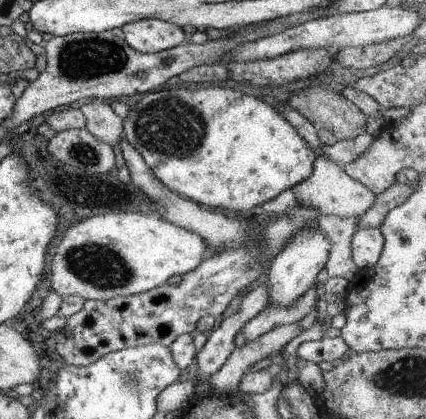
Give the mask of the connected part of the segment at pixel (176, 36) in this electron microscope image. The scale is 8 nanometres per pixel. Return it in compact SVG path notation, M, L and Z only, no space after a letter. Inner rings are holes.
M141 19L120 26L123 42L142 53L155 54L187 42L187 34L175 24L159 19Z

